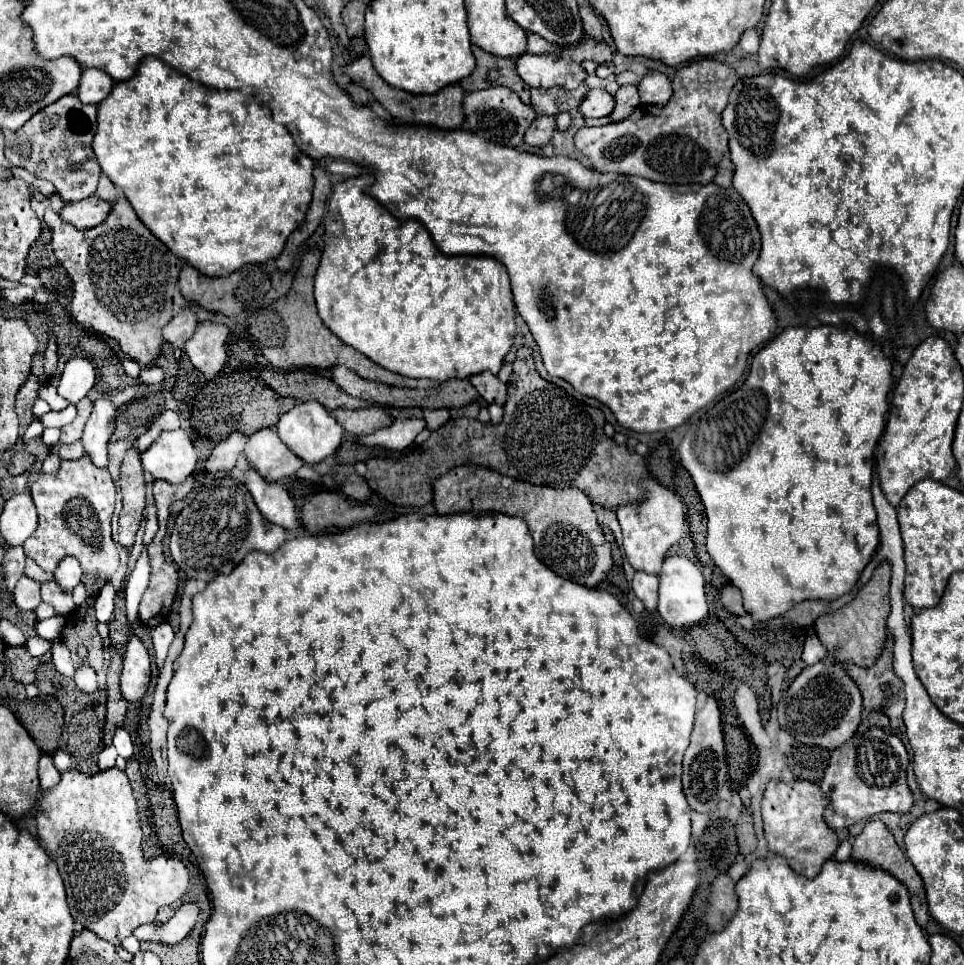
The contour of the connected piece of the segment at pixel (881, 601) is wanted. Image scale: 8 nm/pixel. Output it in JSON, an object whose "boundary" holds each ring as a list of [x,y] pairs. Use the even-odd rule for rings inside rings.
{"boundary":[[[881,561],[879,567],[873,571],[871,579],[865,583],[865,587],[859,589],[853,601],[849,601],[835,613],[823,613],[817,617],[815,633],[823,643],[823,647],[827,649],[827,657],[837,659],[837,663],[853,661],[861,667],[869,667],[875,663],[887,639],[885,621],[889,615],[889,579],[891,579],[891,565],[889,561]]]}

